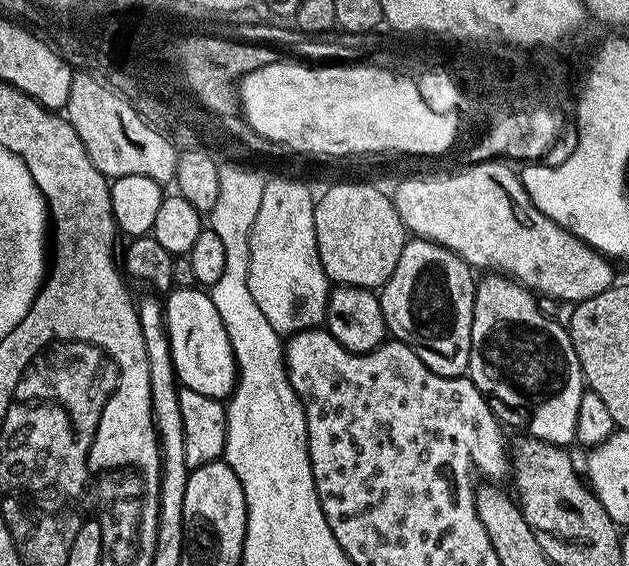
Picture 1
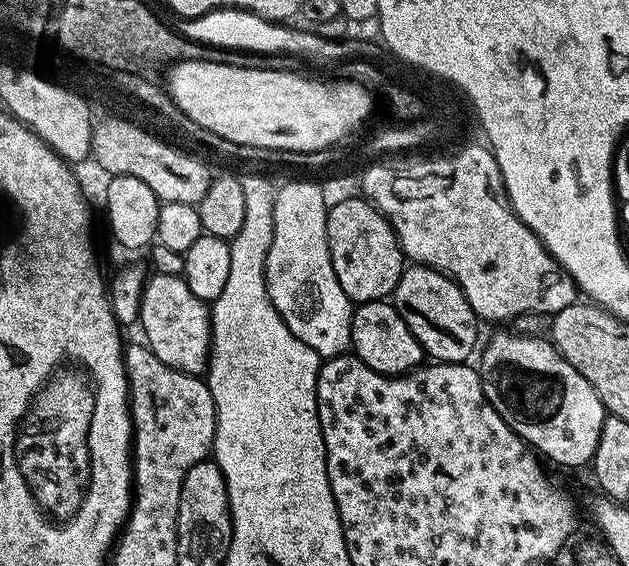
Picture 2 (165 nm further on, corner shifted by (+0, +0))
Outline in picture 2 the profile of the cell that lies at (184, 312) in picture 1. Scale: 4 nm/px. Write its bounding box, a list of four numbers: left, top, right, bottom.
[138,275,212,376]

